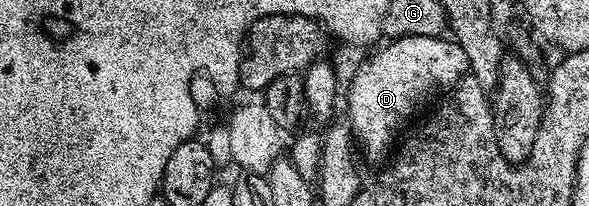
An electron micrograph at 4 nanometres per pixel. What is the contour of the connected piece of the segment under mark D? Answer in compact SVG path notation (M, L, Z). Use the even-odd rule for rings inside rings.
M436 35L435 37L403 37L386 42L382 51L377 51L366 63L357 67L353 80L349 83L349 116L347 122L353 131L356 146L365 154L369 163L384 164L390 158L389 146L397 135L397 127L401 127L432 95L440 91L452 92L458 81L469 69L467 53L452 38Z

